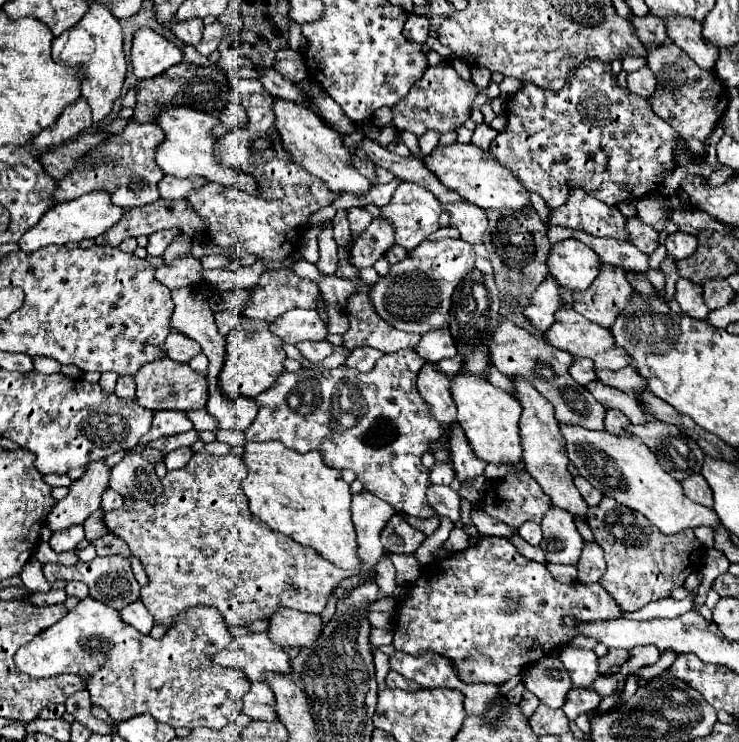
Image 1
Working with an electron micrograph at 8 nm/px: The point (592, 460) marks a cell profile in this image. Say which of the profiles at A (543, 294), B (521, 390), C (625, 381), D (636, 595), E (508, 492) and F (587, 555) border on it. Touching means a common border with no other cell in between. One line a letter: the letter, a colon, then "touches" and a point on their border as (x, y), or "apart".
A: apart
B: touches (564, 443)
C: apart
D: touches (645, 516)
E: apart
F: apart

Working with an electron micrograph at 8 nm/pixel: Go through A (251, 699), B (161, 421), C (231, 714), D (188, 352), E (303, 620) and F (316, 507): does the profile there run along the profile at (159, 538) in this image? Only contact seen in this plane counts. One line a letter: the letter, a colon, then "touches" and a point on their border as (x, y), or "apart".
A: apart
B: apart
C: touches (198, 605)
D: apart
E: touches (293, 609)
F: touches (294, 539)

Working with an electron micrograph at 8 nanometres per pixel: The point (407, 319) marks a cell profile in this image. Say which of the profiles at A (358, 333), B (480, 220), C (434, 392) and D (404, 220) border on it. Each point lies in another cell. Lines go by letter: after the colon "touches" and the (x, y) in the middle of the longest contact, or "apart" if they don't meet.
A: touches (384, 319)
B: touches (465, 241)
C: apart
D: touches (417, 245)

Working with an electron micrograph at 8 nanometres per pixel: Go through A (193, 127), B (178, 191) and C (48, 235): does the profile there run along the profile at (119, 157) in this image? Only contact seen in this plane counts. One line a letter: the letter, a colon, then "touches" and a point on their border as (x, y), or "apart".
A: touches (157, 146)
B: touches (157, 185)
C: touches (93, 192)

